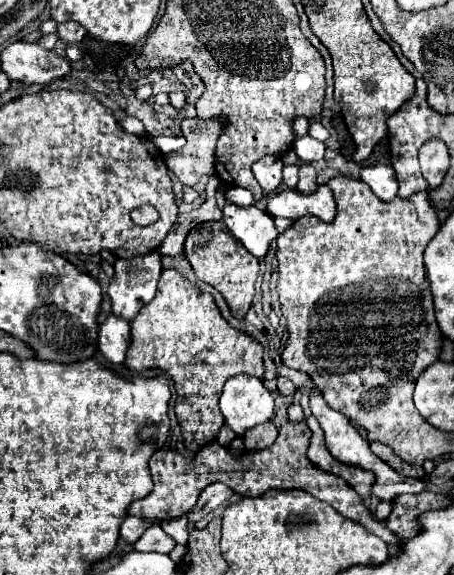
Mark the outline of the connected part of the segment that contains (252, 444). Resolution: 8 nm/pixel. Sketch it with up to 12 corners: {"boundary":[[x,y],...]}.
{"boundary":[[273,421],[243,433],[248,451],[269,447],[277,439]]}

